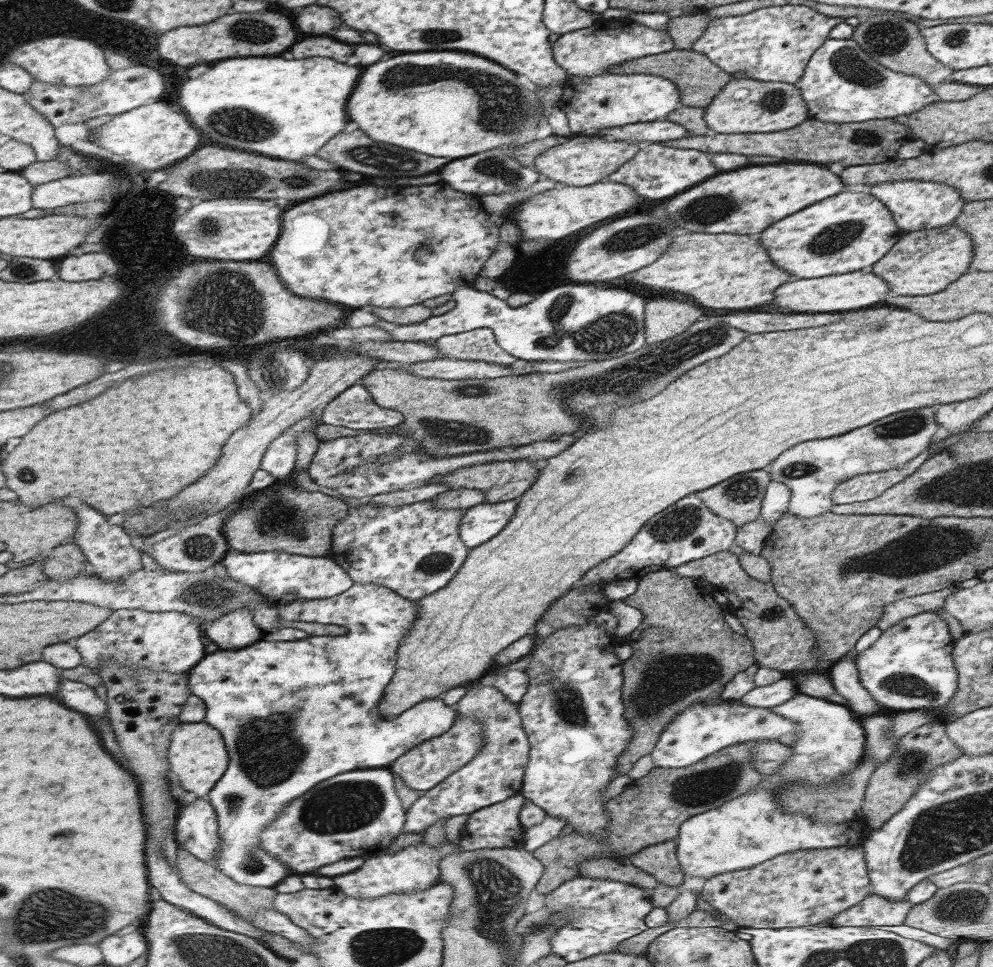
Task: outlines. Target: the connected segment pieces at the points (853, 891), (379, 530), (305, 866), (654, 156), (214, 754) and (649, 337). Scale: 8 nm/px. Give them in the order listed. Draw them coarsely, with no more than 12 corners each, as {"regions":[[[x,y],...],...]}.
{"regions":[[[861,844],[710,877],[740,929],[818,925],[873,893]],[[358,504],[333,558],[356,584],[417,601],[471,549],[466,509]],[[388,768],[292,801],[262,848],[302,875],[379,854],[407,810]],[[650,144],[606,180],[668,199],[716,174],[706,152]],[[210,723],[175,728],[171,768],[198,798],[230,768],[222,732]],[[680,298],[646,306],[646,344],[688,329],[702,310]]]}

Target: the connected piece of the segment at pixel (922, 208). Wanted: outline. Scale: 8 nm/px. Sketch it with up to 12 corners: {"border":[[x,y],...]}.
{"border":[[942,182],[868,188],[904,232],[950,225],[967,202]]}

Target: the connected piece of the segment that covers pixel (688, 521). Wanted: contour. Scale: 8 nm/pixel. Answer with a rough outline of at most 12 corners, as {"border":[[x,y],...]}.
{"border":[[692,493],[588,570],[639,580],[720,551],[738,529]]}

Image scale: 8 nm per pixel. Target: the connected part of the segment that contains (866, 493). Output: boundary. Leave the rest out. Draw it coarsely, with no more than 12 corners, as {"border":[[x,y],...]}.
{"border":[[928,450],[898,469],[864,473],[836,485],[836,505],[866,502],[910,476]]}

